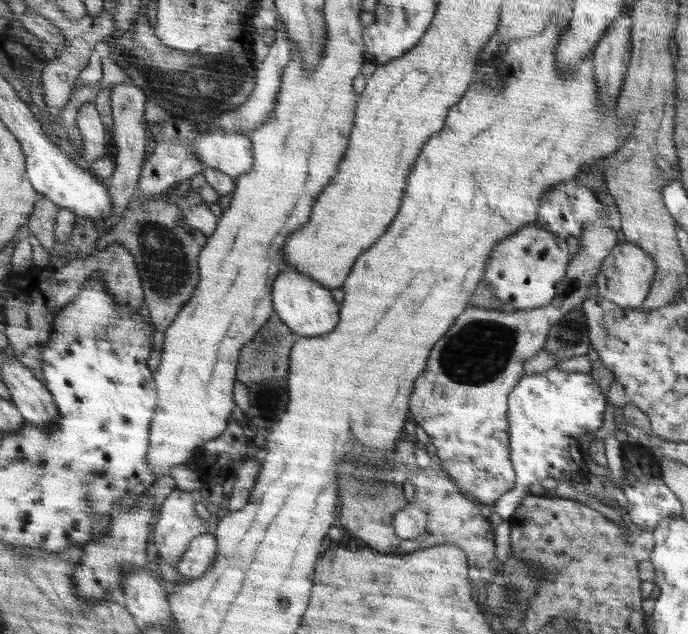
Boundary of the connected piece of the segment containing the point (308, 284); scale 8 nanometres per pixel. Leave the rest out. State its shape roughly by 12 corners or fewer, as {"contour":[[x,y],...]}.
{"contour":[[296,270],[271,295],[280,320],[301,337],[339,324],[332,292]]}

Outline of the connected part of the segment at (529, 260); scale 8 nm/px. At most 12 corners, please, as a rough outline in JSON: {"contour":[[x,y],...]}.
{"contour":[[530,223],[496,243],[483,282],[521,311],[555,298],[566,239]]}

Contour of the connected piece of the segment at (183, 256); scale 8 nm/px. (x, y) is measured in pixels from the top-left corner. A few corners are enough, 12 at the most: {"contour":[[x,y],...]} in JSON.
{"contour":[[158,198],[112,234],[135,258],[158,334],[199,284],[208,237]]}

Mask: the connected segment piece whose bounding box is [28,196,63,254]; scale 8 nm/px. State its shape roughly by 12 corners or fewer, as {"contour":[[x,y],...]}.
{"contour":[[41,196],[28,221],[51,254],[58,243],[57,218],[63,208]]}

